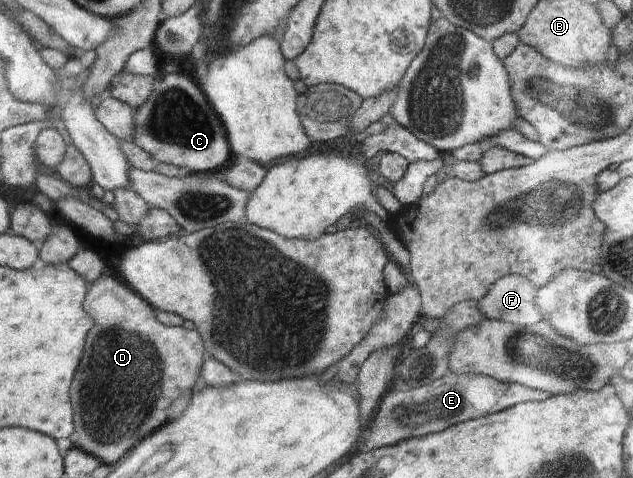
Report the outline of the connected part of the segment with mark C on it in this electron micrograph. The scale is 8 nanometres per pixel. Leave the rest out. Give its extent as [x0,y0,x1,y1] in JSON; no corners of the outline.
[132,73,230,173]

